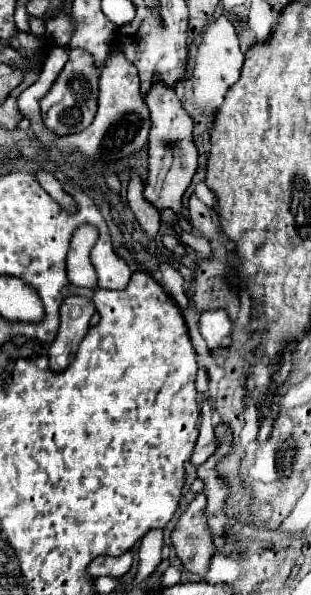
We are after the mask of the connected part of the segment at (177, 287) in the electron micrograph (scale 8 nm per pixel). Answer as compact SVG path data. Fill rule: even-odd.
M160 263L160 275L162 275L162 285L170 291L170 295L174 297L174 301L180 305L180 309L184 309L188 305L188 297L184 295L182 289L182 275L170 265L170 263Z

